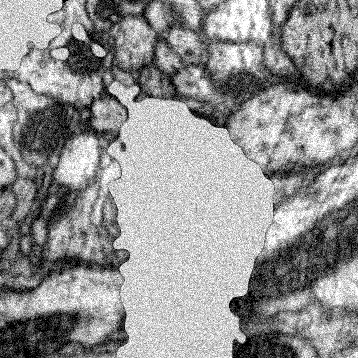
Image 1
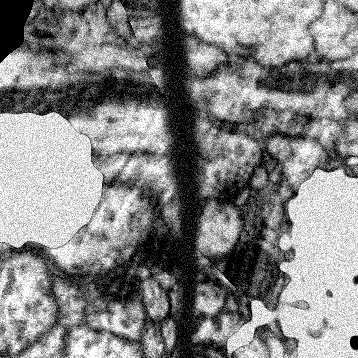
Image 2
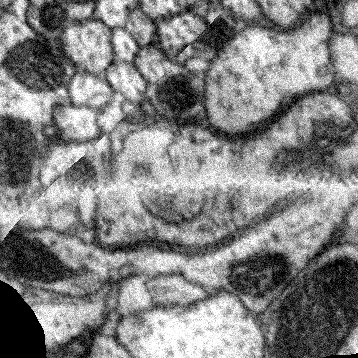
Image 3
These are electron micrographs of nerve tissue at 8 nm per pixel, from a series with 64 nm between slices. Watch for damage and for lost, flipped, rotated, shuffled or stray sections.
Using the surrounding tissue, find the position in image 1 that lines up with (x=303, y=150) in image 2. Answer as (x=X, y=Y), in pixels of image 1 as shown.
(x=1, y=268)

